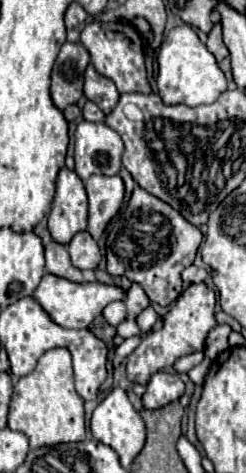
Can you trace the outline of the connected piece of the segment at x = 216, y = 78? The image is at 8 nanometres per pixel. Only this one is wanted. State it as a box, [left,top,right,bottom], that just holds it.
[157,25,227,107]

